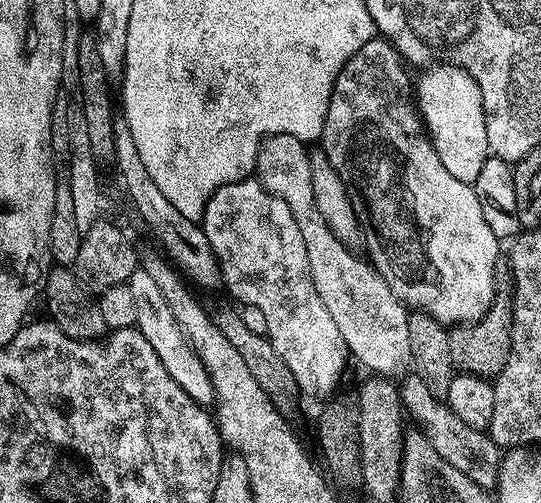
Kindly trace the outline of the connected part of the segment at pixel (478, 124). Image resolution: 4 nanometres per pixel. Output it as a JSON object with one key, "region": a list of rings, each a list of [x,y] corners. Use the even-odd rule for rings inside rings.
{"region":[[[438,63],[427,68],[422,78],[416,81],[416,104],[422,114],[430,142],[434,145],[440,163],[452,179],[473,185],[480,167],[491,156],[488,147],[488,127],[484,127],[484,107],[480,99],[480,87],[465,69],[449,63]]]}

